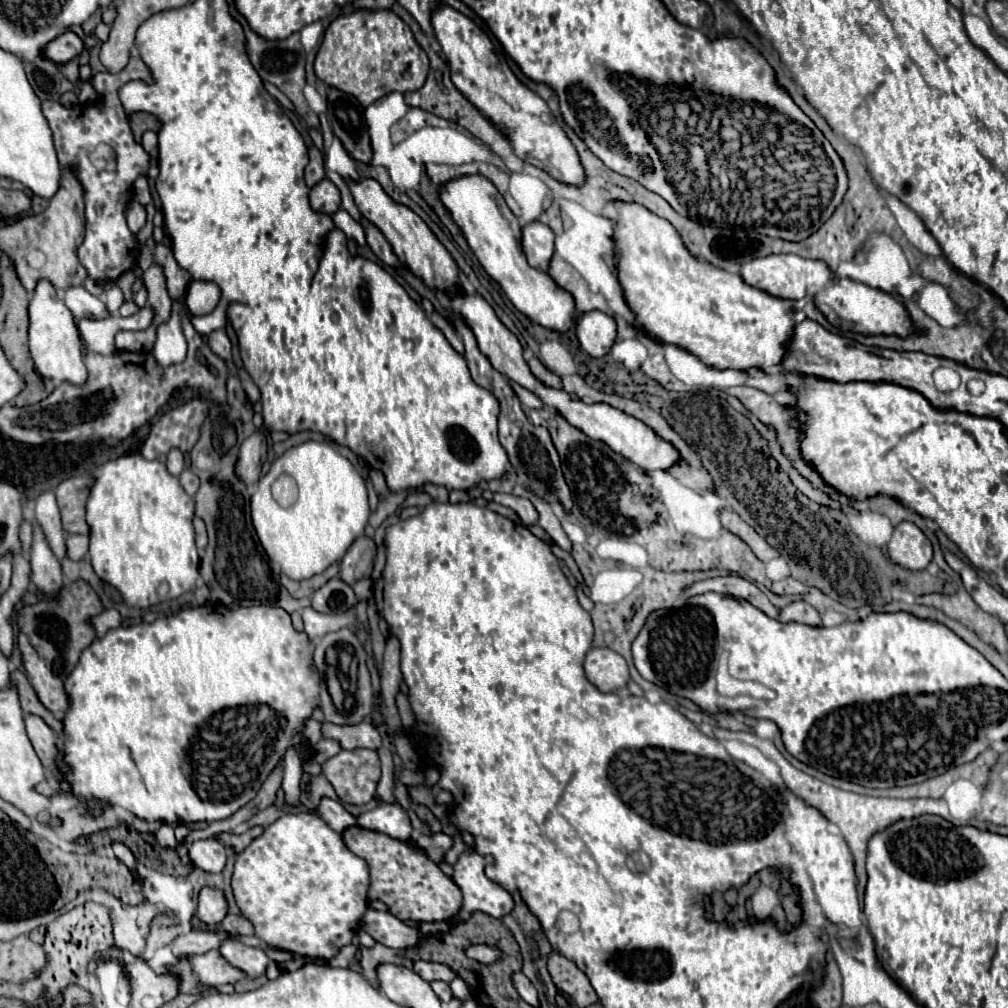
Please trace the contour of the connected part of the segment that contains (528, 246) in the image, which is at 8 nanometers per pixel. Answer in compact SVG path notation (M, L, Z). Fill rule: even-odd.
M539 221L525 225L523 227L523 251L525 251L525 257L531 267L545 271L555 253L553 231Z

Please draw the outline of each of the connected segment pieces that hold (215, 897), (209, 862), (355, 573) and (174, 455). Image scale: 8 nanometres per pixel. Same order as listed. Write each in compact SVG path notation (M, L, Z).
M201 889L199 893L199 909L197 915L201 921L209 925L209 931L215 931L217 923L227 915L227 903L223 899L223 893L217 889Z
M217 839L195 841L189 847L189 857L195 867L201 867L207 873L221 873L227 863L227 849Z
M361 535L349 547L347 555L341 561L341 579L353 585L357 579L371 577L373 571L373 557L377 553L377 545L371 537Z
M171 449L171 451L167 453L167 469L169 469L169 473L181 475L183 467L185 467L185 457L183 457L183 453L181 453L179 449Z

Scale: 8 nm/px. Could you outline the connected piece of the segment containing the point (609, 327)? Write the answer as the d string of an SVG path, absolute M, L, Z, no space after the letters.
M589 311L579 317L575 333L583 351L591 357L603 357L615 343L615 321L607 313Z

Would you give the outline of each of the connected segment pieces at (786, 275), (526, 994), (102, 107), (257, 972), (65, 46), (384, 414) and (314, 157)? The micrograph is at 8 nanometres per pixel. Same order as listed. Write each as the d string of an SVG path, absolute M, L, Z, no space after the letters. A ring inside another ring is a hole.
M767 255L759 259L751 259L743 263L741 277L747 285L757 287L773 297L779 299L803 299L813 297L815 305L821 309L821 313L839 329L843 331L857 331L857 333L889 333L907 337L913 329L913 323L909 321L907 309L889 293L881 289L873 289L869 285L841 279L835 283L829 267L823 261L803 259L799 255Z
M521 971L513 973L511 979L513 979L513 987L515 987L517 993L521 995L521 999L525 999L527 1003L537 1005L537 989L535 989L535 985L533 985Z
M133 55L127 67L121 73L97 73L92 76L91 84L99 94L97 103L77 105L65 109L57 101L43 101L43 115L49 121L53 131L53 141L57 149L57 157L63 169L73 169L81 187L85 201L85 239L79 247L79 261L87 269L89 277L97 283L109 283L119 279L125 271L129 271L137 257L137 243L133 233L125 221L125 209L131 201L133 181L147 173L149 169L149 153L133 139L129 121L125 119L125 111L119 101L118 90L131 79L140 79L148 84L153 83L152 75L141 57ZM97 145L109 145L115 151L115 169L97 169L87 153L93 153Z
M225 941L225 945L221 945L221 955L237 969L241 969L247 977L255 979L265 975L269 957L265 957L265 953L261 953L261 949L253 949L253 947L245 947L239 941Z
M65 31L61 37L57 37L57 41L49 43L49 49L45 49L43 55L57 61L59 65L63 65L63 63L75 59L83 49L85 49L83 39L73 31Z
M331 229L325 235L325 249L323 257L319 259L319 269L313 277L311 283L311 295L309 295L309 305L307 305L307 315L303 315L303 321L289 327L285 333L263 333L263 315L257 315L255 307L249 305L229 305L227 317L229 323L233 325L237 339L239 339L239 351L243 365L251 379L255 381L259 391L261 391L261 405L263 405L263 423L265 427L273 431L287 431L287 433L297 433L297 431L319 431L333 441L347 445L351 451L361 455L365 463L371 469L383 471L387 485L391 491L403 491L407 487L421 487L423 483L437 483L445 485L449 491L451 489L469 489L479 481L491 481L499 479L505 471L509 471L509 459L505 449L501 447L497 439L497 415L499 415L499 401L489 393L487 389L479 387L467 369L467 363L463 355L459 355L445 335L427 319L425 311L407 295L407 291L377 263L363 259L363 257L351 257L347 251L347 237L341 229Z
M317 147L309 149L309 165L305 167L305 183L311 189L315 183L325 179L325 165L323 165L323 155Z

